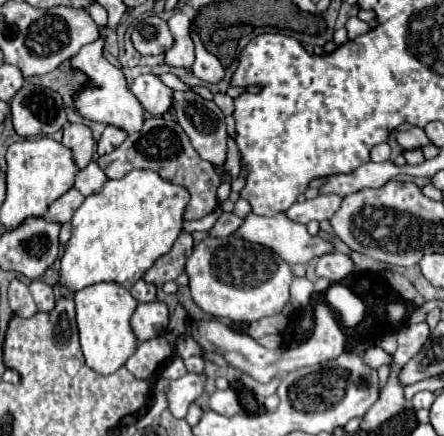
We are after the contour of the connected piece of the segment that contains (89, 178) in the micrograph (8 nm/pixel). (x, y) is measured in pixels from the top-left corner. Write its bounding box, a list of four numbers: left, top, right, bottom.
[74,161,106,197]

